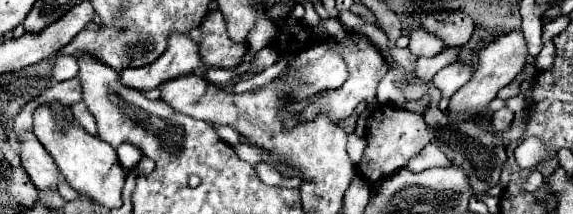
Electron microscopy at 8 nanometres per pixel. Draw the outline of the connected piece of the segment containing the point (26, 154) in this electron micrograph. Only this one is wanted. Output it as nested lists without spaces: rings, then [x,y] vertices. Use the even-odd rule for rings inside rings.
[[[33,133],[21,137],[21,163],[39,191],[59,187],[59,169]]]

